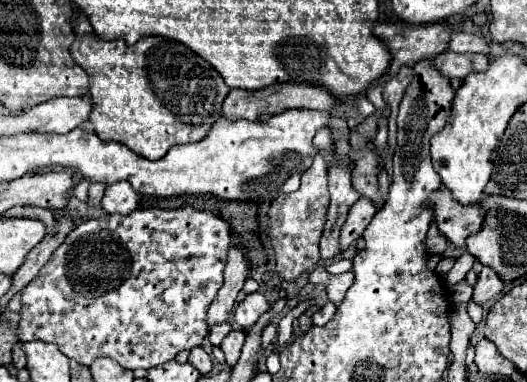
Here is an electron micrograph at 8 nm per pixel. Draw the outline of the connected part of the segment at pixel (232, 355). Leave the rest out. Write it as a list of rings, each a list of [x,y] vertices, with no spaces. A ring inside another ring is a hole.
[[[231,330],[223,344],[221,344],[221,350],[225,352],[225,360],[229,366],[235,366],[237,360],[239,360],[239,354],[241,354],[241,348],[243,348],[243,342],[245,342],[245,332],[243,330]]]

